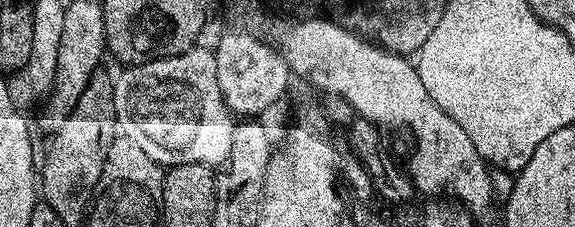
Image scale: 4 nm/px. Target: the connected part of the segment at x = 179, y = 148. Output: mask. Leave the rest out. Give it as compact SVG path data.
M196 46L188 50L185 54L161 58L148 64L132 64L124 67L122 71L123 73L119 77L116 75L113 80L115 86L117 128L122 135L128 136L133 142L137 142L137 146L141 146L141 150L145 150L145 154L149 154L149 158L156 160L160 166L174 166L176 164L209 164L212 166L222 166L226 164L233 150L233 134L237 127L237 120L231 109L228 108L227 100L223 96L221 86L217 82L217 62L215 61L215 53L210 47L202 48L202 46Z

